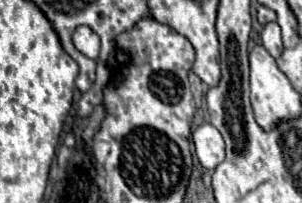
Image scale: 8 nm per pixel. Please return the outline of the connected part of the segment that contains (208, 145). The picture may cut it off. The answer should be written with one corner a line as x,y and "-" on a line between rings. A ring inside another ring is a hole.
200,125
192,137
202,167
206,169
218,167
218,163
222,163
224,159
224,139
220,131
214,125

